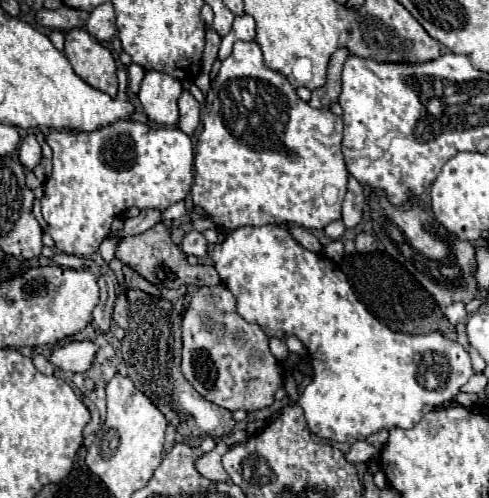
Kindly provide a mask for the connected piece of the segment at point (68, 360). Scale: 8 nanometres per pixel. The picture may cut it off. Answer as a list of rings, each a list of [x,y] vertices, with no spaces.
[[[91,340],[81,342],[69,342],[61,348],[55,348],[49,362],[55,364],[63,372],[71,374],[87,374],[95,362],[97,356],[97,344]]]

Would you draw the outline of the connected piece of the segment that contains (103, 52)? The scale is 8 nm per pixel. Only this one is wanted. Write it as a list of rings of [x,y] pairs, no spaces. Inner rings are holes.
[[[75,28],[65,38],[65,56],[81,80],[111,98],[117,96],[117,68],[109,48],[99,44],[85,30]]]

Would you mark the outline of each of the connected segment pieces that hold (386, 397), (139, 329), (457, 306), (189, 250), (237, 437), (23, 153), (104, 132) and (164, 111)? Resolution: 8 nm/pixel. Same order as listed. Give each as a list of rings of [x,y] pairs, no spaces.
[[[285,226],[237,228],[223,242],[215,244],[209,256],[221,282],[233,292],[241,318],[257,324],[269,338],[285,342],[295,336],[309,350],[314,374],[305,394],[299,398],[299,406],[305,412],[309,430],[323,440],[353,444],[383,428],[411,430],[427,412],[443,402],[451,402],[459,394],[459,388],[473,376],[471,358],[461,344],[443,338],[439,332],[413,336],[389,330],[357,300],[347,276],[333,260],[305,250]]]
[[[127,290],[117,296],[113,320],[125,330],[121,354],[129,378],[167,418],[183,438],[227,436],[233,426],[233,412],[209,402],[181,374],[181,314],[163,298],[149,296],[141,290]]]
[[[455,302],[449,305],[445,309],[445,315],[453,325],[463,322],[464,318],[467,316],[465,304],[462,302]]]
[[[191,230],[191,232],[185,234],[185,238],[179,244],[179,248],[181,248],[183,254],[195,254],[197,258],[201,258],[203,254],[207,254],[207,240],[203,238],[201,232]]]
[[[237,430],[237,432],[231,432],[227,438],[219,438],[219,440],[217,440],[217,446],[215,446],[211,452],[207,452],[207,454],[203,454],[203,456],[197,458],[197,462],[195,462],[197,472],[199,472],[201,476],[213,480],[213,482],[225,482],[229,476],[227,476],[227,472],[225,472],[223,466],[221,466],[221,458],[223,458],[223,454],[225,454],[233,444],[245,442],[245,438],[247,438],[247,432],[245,432],[245,430]]]
[[[29,134],[29,136],[25,136],[25,138],[21,140],[21,146],[19,146],[19,162],[21,162],[25,168],[33,170],[33,168],[39,164],[39,160],[41,160],[41,146],[39,146],[39,142],[35,140],[35,136]]]
[[[117,120],[93,132],[51,130],[45,142],[53,150],[53,172],[45,184],[41,212],[47,222],[45,232],[55,240],[55,248],[65,254],[91,256],[111,232],[115,216],[127,212],[131,206],[163,212],[175,202],[181,202],[193,184],[193,144],[179,128],[151,128],[133,120]]]
[[[147,70],[137,98],[149,120],[159,124],[177,124],[177,100],[181,92],[183,88],[179,80],[173,80],[171,76],[155,70]]]

